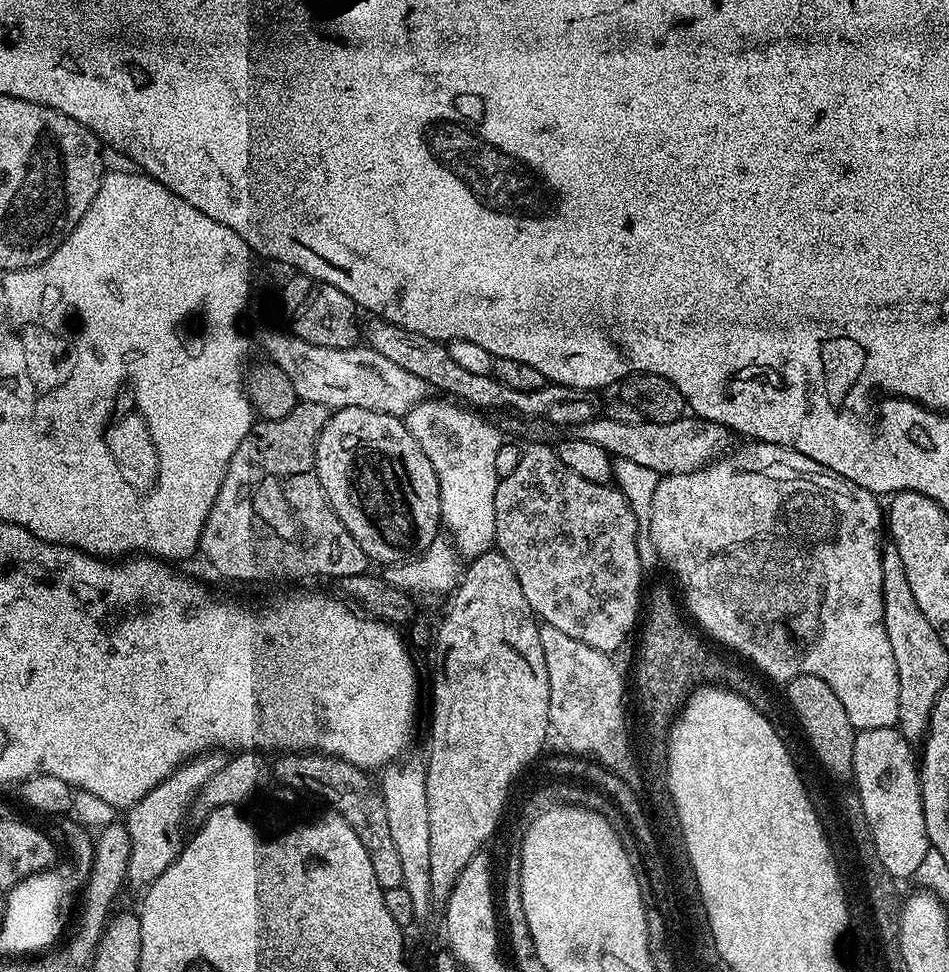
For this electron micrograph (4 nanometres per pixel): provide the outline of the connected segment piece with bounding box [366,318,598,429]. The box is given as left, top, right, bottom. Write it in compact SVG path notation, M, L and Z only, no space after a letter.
M380 318L368 328L366 328L366 344L367 347L378 350L378 354L382 354L382 358L390 358L390 362L394 362L394 366L402 366L402 370L410 370L410 374L418 374L418 378L422 378L428 384L429 389L438 391L445 397L451 398L453 401L461 402L463 405L471 406L476 410L484 410L480 408L509 408L512 412L517 412L520 416L525 416L528 420L545 420L548 424L557 424L560 428L575 429L581 424L595 420L598 415L596 404L592 401L593 393L582 388L571 388L565 384L545 383L542 390L534 392L519 392L518 390L510 390L510 386L502 386L502 382L498 382L492 375L486 374L470 374L463 366L458 366L450 358L450 350L447 343L435 340L434 338L426 338L426 334L418 334L414 330L406 330L402 326L392 324L388 320Z

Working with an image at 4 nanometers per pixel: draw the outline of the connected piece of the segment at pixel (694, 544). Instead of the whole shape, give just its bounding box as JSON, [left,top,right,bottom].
[646,442,898,730]

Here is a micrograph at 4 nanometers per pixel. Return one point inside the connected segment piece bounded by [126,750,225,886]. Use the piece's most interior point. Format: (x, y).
(156, 823)

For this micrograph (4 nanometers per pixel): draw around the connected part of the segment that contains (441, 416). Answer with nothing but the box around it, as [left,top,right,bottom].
[406,398,502,558]

